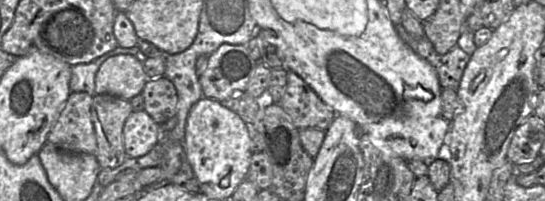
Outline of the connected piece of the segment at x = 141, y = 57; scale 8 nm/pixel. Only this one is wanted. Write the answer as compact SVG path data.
M137 45L132 48L118 46L90 63L73 65L69 83L71 92L86 92L91 96L96 95L95 78L100 66L110 57L121 54L133 55L143 64L148 58Z

